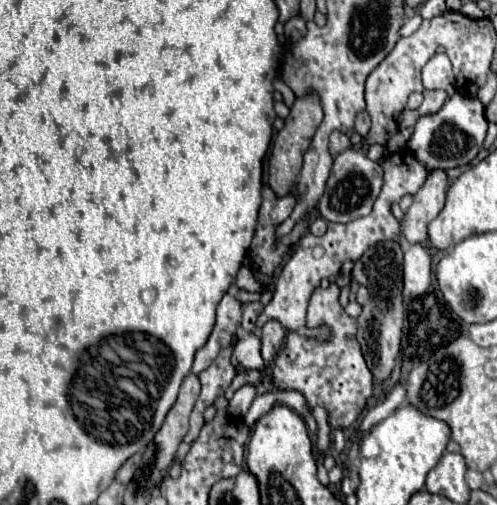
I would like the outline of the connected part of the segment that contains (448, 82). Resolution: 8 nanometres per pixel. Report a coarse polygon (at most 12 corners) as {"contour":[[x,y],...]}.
{"contour":[[446,54],[422,68],[426,90],[454,94],[454,72]]}

